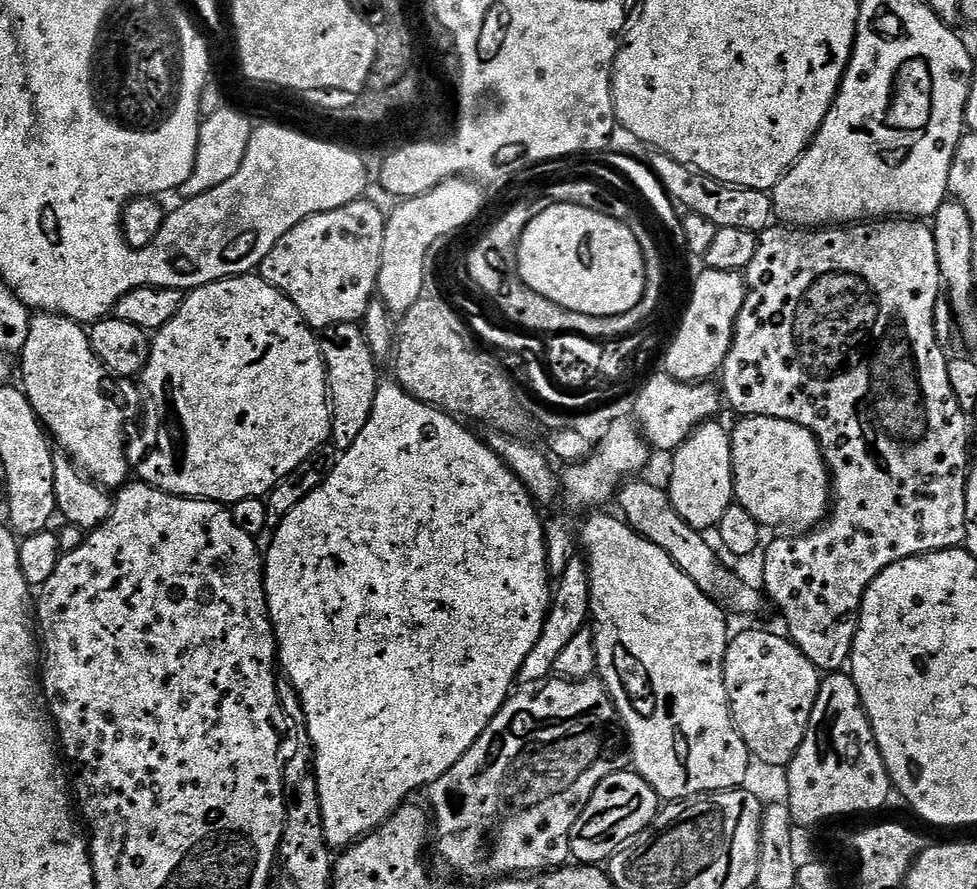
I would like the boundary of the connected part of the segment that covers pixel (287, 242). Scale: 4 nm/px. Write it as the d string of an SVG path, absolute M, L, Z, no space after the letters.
M361 198L342 206L338 210L330 210L329 212L319 212L313 216L307 216L302 222L298 222L298 226L294 226L294 230L290 230L286 234L282 234L282 238L278 238L278 242L274 246L274 250L270 250L270 254L266 254L266 258L260 263L258 274L266 282L270 282L270 286L274 286L282 294L286 294L286 298L290 298L290 302L294 302L294 306L298 310L298 314L302 314L302 318L308 327L313 330L323 330L334 326L335 324L355 324L363 321L369 304L373 303L374 297L377 295L379 264L382 262L382 244L383 232L385 224L385 213L378 210L378 206L371 204L366 198Z

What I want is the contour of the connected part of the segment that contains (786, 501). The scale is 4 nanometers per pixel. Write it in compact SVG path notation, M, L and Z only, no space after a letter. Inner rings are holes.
M746 416L735 421L736 429L731 429L732 438L732 469L734 470L734 490L736 491L735 503L741 504L765 529L780 528L776 530L811 530L827 517L830 511L830 473L828 463L824 460L824 452L820 449L820 443L816 436L806 426L795 424L789 420L783 420L781 416Z

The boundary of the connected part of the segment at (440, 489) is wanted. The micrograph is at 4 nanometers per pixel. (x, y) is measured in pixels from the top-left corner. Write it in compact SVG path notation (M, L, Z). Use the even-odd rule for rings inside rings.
M395 382L381 383L376 390L370 418L366 422L362 434L358 434L358 438L354 438L354 446L343 449L339 453L332 472L324 479L324 483L318 485L310 494L306 494L306 498L302 498L302 502L298 502L298 506L294 506L294 510L290 510L290 514L286 514L286 518L282 518L282 522L271 533L272 545L266 548L266 555L263 557L264 593L268 603L268 617L272 619L272 631L276 633L278 664L286 679L296 688L297 694L300 695L301 706L304 708L306 735L312 742L316 762L318 798L322 806L324 833L329 848L333 850L346 849L351 844L356 843L357 840L371 834L379 824L386 822L400 809L400 805L411 797L408 796L411 792L416 792L419 788L420 791L427 789L429 784L434 783L438 778L442 778L442 774L446 774L446 770L450 770L450 766L454 766L454 762L458 762L458 758L462 758L462 754L466 754L466 750L470 750L470 746L474 746L474 742L478 742L482 730L486 730L486 726L496 717L500 707L505 704L509 696L513 695L514 687L512 688L512 683L517 683L522 670L522 662L526 662L530 650L534 650L534 646L538 646L542 626L548 617L548 608L552 604L553 585L550 583L548 563L546 562L545 521L540 520L539 514L536 513L537 501L530 495L527 486L509 470L505 460L487 442L483 439L479 440L468 428L471 427L465 426L457 417L442 412L438 408L433 408L431 404L423 404L421 400L414 399L399 384Z

